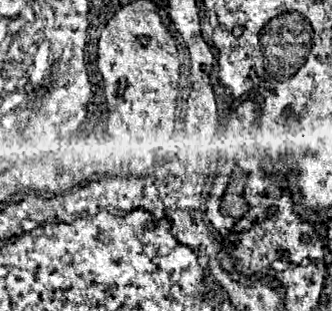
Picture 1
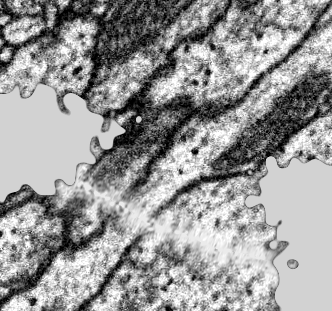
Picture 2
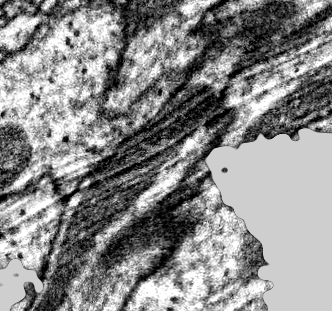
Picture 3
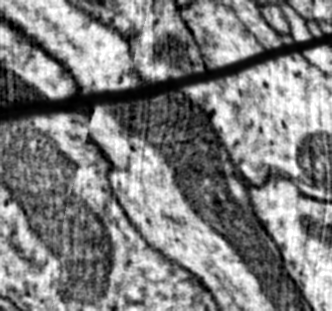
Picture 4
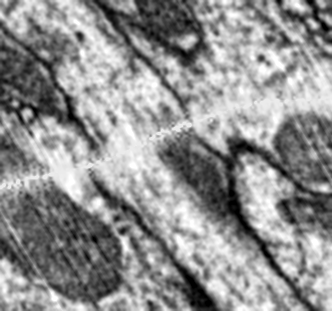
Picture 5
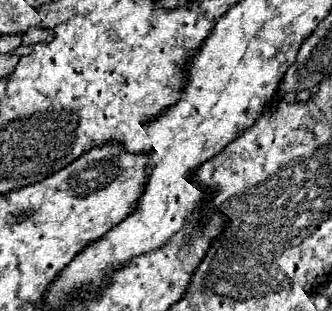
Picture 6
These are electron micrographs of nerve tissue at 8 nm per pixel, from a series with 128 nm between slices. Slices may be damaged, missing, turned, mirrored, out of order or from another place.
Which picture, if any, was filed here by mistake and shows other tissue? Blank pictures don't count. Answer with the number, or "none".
1

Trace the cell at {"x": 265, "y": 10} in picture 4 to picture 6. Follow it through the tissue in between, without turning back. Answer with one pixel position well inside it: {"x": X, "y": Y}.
{"x": 32, "y": 37}

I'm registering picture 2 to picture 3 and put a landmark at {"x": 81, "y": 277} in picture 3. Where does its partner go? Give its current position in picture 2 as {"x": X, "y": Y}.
{"x": 91, "y": 279}

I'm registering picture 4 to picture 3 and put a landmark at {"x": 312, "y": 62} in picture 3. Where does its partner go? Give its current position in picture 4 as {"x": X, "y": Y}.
{"x": 23, "y": 70}

